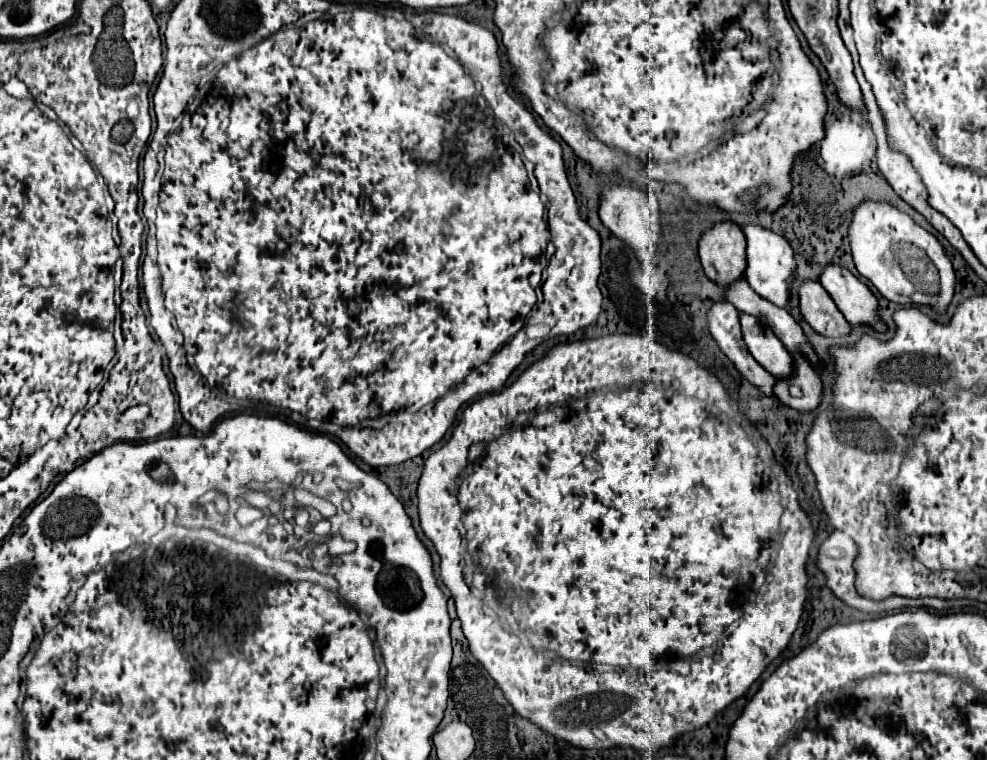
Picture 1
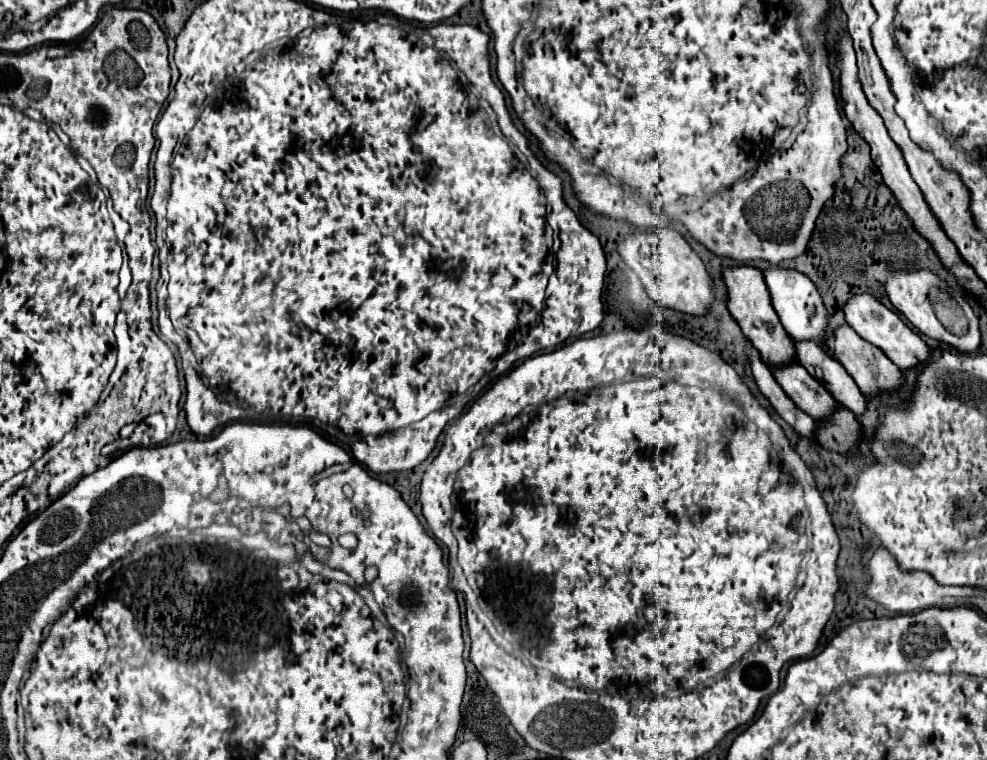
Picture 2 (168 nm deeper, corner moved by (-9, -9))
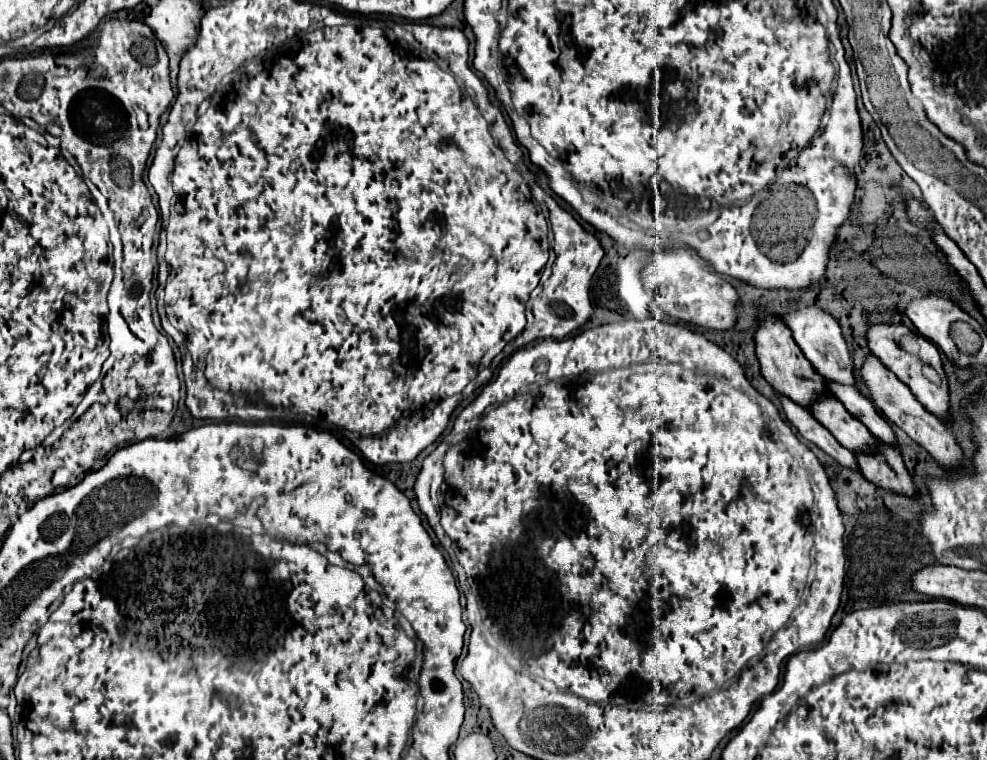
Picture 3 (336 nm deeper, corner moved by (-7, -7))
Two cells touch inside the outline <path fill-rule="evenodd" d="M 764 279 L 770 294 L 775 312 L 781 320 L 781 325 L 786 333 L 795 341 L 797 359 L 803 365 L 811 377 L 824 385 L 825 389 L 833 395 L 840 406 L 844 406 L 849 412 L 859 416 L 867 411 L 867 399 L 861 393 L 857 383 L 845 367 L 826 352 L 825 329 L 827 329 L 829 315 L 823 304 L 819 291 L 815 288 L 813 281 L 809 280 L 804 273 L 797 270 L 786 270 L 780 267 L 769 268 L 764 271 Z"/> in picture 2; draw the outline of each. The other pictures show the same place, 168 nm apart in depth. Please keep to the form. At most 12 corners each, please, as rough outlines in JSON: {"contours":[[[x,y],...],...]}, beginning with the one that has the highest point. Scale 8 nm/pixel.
{"contours":[[[797,270],[764,271],[770,300],[794,341],[824,346],[829,312]],[[813,341],[797,359],[840,406],[859,416],[867,399],[845,367]]]}

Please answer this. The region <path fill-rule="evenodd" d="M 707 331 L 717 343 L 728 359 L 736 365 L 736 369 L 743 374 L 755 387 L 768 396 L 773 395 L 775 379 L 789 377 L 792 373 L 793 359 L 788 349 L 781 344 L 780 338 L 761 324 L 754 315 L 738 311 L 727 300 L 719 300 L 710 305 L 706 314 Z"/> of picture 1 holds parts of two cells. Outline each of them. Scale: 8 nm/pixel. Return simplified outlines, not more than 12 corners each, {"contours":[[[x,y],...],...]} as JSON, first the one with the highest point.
{"contours":[[[710,305],[707,331],[755,387],[773,395],[775,378],[756,363],[742,338],[739,311]],[[739,311],[749,355],[775,379],[789,377],[793,359],[780,338]]]}

